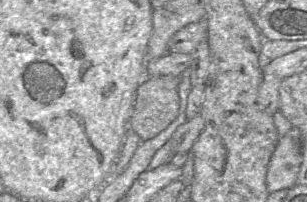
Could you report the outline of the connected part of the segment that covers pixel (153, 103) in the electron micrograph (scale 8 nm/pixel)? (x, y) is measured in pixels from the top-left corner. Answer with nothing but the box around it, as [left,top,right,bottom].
[129,76,180,142]

